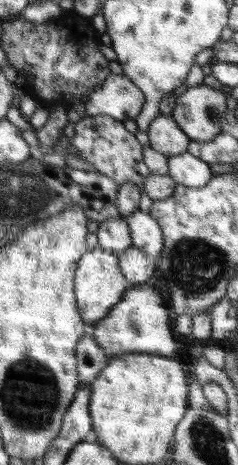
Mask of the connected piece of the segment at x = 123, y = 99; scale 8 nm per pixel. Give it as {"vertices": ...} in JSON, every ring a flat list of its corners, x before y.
{"vertices":[[110,74,102,85,94,87,86,95,86,100,83,103,88,117,105,115,123,122,135,119,141,113,142,105,145,104,145,95,132,80,125,78,123,75]]}

